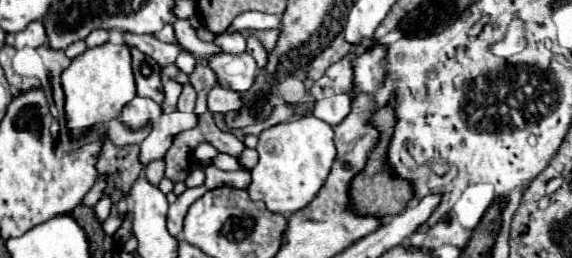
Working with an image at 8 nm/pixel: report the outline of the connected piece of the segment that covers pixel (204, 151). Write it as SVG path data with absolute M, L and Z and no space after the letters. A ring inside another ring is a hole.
M201 143L201 145L197 145L197 149L195 149L195 157L201 159L203 163L209 163L209 159L215 157L215 155L217 155L217 149L215 149L213 145L209 145L209 143Z

